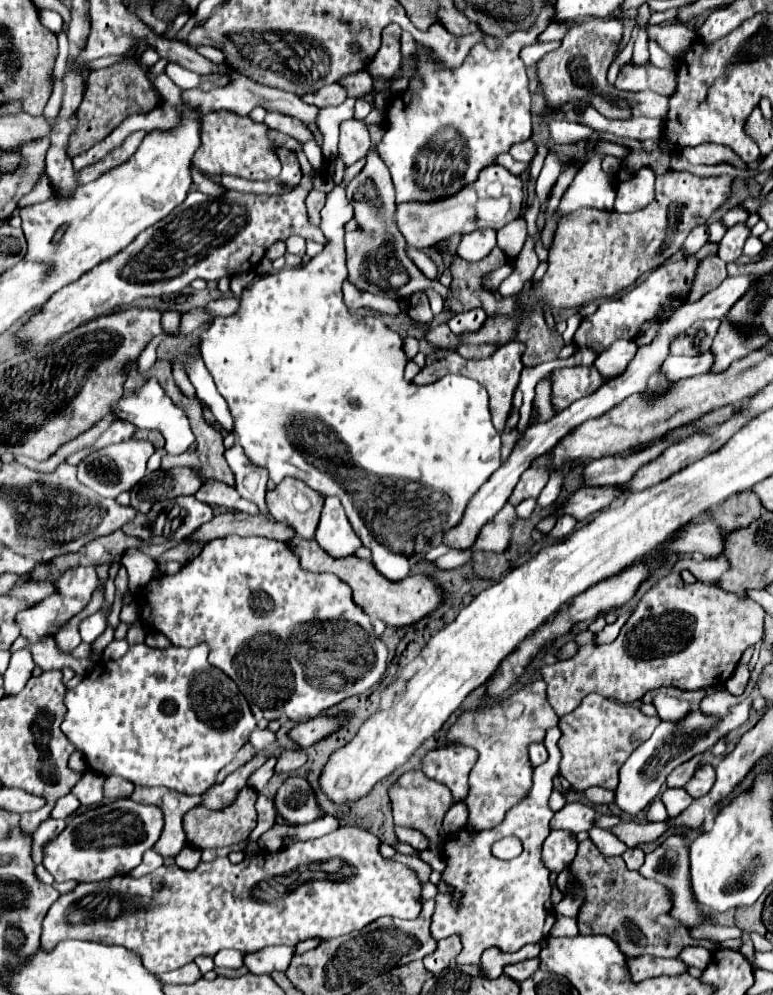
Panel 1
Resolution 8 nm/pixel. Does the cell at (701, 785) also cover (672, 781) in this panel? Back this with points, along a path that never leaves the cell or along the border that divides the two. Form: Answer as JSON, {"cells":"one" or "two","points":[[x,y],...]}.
{"cells":"two","points":[[685,788],[685,785],[693,778],[696,768],[698,767],[699,761],[701,760]]}

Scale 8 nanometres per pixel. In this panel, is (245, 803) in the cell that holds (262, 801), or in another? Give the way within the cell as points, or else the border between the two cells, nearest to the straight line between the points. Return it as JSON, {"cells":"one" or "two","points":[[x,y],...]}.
{"cells":"two","points":[[250,838],[251,833],[255,830],[258,821],[257,810],[255,807],[257,792]]}

